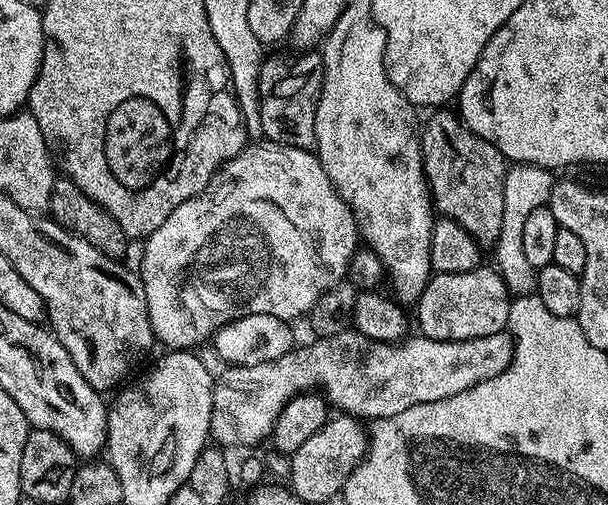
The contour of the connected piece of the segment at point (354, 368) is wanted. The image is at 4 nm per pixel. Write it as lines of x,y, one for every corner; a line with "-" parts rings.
350,328
344,330
342,334
336,334
330,338
317,338
313,340
310,346
298,345
296,348
289,351
289,353
279,356
279,360
271,360
263,364
251,364
250,366
229,366
226,369
226,374
216,379
213,388
213,407
211,408
211,424
209,425
209,432
212,441
218,447
230,448
229,446
249,446
245,448
253,448
256,442
261,442
270,437
273,432
273,425
279,416
279,412
283,410
286,403
291,398
302,392
323,392
323,397
334,411
343,414
352,414
358,420
376,420
378,418
390,418
399,412
403,412
406,408
415,408
415,404
427,404
431,400
447,400
447,396
459,396
459,392
463,392
467,388
475,388
475,384
483,384
483,380
491,380
491,376
499,376
499,372
503,372
503,368
507,368
507,364
511,364
513,359
513,343
515,341
514,335
509,332
502,332
499,334
492,334
491,336
479,336
475,340
435,340
434,338
427,338
424,336
406,337
399,342
383,343
379,340
368,339
367,336
358,334
356,330

